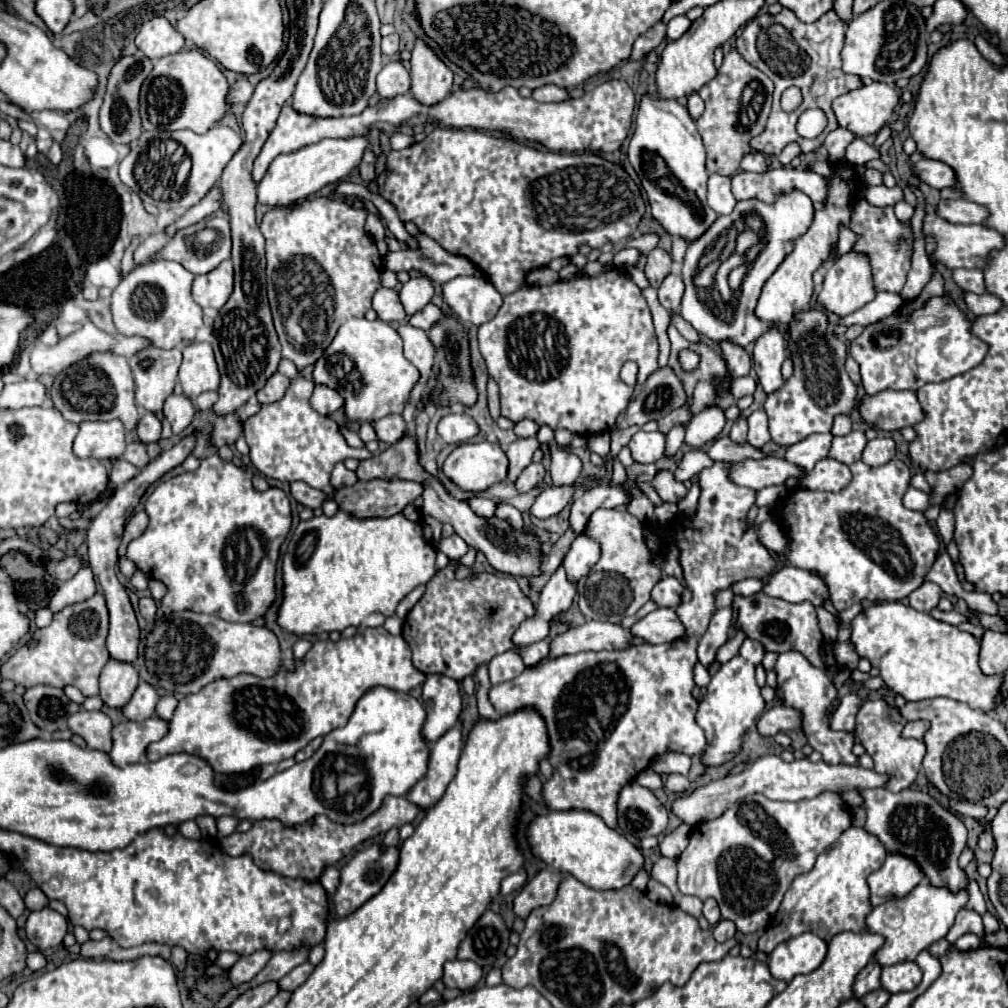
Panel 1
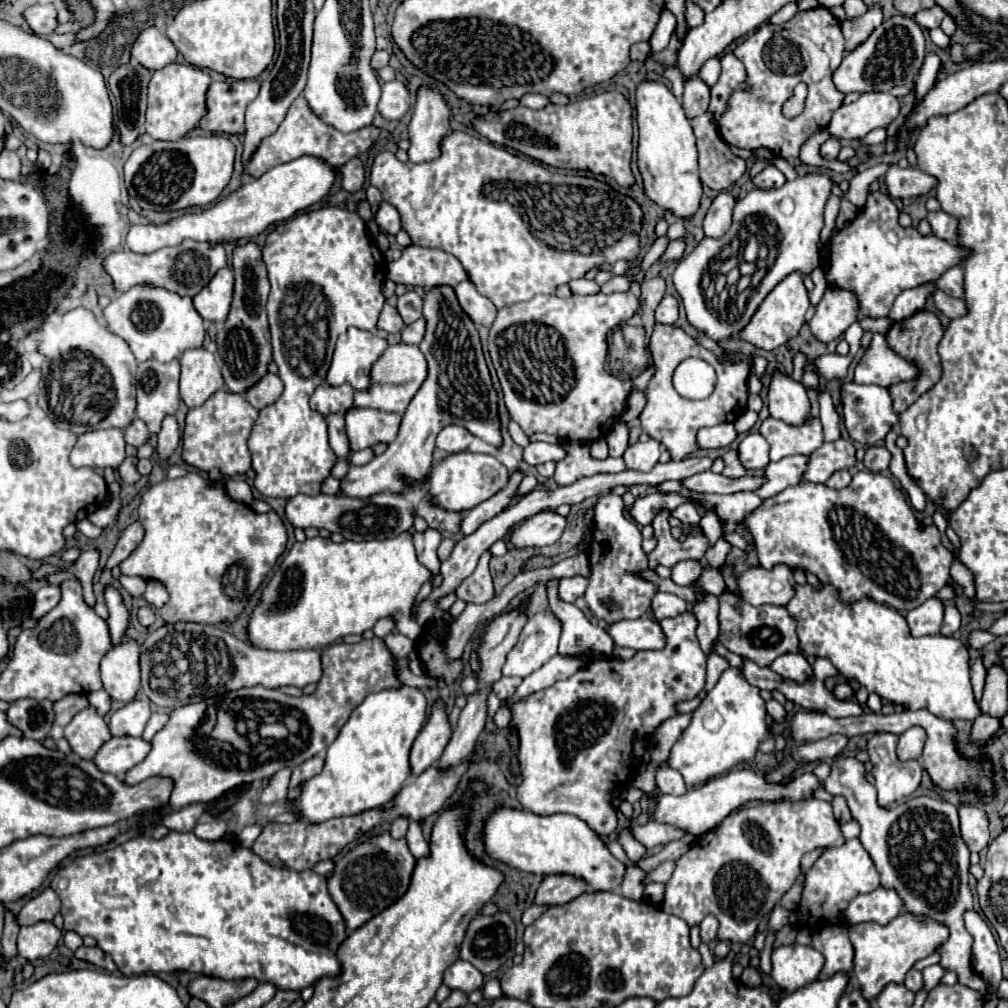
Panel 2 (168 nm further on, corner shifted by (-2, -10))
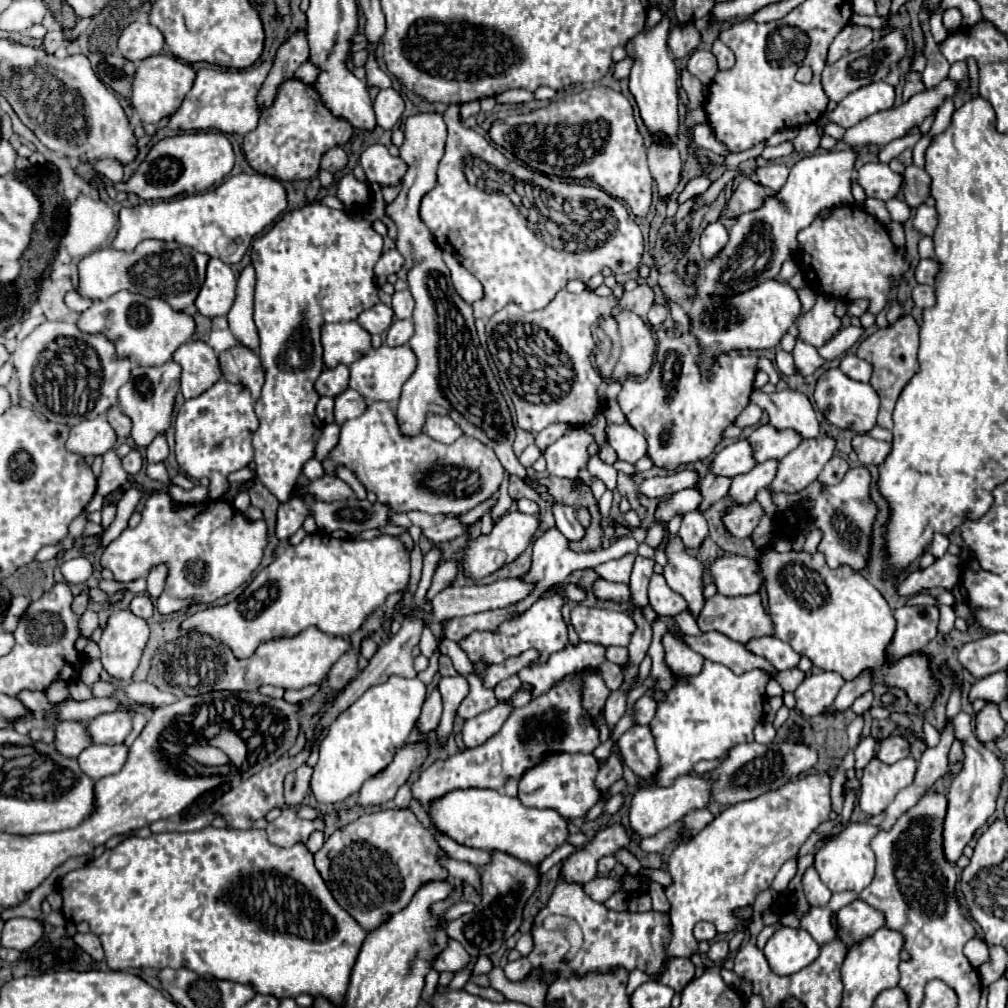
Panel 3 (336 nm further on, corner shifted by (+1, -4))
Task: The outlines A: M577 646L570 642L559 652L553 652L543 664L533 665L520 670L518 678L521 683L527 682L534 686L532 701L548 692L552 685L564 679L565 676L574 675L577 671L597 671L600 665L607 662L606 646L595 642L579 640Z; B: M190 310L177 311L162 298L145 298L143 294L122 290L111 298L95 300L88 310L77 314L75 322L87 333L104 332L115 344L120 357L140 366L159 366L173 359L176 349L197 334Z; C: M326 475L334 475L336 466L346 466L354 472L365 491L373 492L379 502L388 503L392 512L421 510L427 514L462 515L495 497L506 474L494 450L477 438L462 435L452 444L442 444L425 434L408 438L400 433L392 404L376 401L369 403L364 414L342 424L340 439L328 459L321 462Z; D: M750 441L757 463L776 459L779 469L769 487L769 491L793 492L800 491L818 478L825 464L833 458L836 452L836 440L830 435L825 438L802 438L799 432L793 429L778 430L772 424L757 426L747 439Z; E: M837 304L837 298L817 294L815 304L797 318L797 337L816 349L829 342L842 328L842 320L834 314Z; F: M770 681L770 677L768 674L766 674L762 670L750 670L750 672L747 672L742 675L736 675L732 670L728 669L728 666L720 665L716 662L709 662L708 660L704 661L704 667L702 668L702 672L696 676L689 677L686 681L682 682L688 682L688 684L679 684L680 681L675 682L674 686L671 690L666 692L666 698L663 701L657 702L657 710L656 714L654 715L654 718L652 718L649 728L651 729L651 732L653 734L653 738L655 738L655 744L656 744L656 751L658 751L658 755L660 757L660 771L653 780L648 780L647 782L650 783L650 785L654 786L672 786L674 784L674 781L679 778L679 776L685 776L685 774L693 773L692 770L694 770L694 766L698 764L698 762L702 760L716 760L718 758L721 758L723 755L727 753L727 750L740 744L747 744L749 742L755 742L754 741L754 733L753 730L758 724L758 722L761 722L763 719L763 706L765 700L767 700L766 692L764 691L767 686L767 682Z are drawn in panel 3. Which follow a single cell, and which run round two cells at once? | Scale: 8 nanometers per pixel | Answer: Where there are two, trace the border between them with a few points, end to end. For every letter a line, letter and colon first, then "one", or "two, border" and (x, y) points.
A: one
B: one
C: one
D: two, border (804, 438), (792, 449), (779, 461)
E: one
F: one

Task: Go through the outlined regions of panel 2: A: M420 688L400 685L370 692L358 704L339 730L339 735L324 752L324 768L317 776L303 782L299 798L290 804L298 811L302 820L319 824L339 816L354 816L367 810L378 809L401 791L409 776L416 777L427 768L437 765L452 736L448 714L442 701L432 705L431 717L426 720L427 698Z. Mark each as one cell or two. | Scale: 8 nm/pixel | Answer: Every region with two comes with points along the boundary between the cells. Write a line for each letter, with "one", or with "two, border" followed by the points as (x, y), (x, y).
A: two, border (427, 720), (410, 745), (408, 753), (410, 775)

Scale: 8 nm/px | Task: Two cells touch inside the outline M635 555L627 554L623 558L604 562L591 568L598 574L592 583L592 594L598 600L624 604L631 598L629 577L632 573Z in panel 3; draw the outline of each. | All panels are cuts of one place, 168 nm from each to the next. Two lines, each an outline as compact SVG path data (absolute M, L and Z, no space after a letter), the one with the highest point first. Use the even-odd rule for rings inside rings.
M627 554L623 558L604 562L591 569L598 574L598 577L604 578L604 580L629 584L629 577L633 570L634 561L635 555Z
M598 577L597 580L594 580L594 583L592 583L591 588L592 594L598 600L608 600L616 604L624 604L631 598L629 584L610 582Z

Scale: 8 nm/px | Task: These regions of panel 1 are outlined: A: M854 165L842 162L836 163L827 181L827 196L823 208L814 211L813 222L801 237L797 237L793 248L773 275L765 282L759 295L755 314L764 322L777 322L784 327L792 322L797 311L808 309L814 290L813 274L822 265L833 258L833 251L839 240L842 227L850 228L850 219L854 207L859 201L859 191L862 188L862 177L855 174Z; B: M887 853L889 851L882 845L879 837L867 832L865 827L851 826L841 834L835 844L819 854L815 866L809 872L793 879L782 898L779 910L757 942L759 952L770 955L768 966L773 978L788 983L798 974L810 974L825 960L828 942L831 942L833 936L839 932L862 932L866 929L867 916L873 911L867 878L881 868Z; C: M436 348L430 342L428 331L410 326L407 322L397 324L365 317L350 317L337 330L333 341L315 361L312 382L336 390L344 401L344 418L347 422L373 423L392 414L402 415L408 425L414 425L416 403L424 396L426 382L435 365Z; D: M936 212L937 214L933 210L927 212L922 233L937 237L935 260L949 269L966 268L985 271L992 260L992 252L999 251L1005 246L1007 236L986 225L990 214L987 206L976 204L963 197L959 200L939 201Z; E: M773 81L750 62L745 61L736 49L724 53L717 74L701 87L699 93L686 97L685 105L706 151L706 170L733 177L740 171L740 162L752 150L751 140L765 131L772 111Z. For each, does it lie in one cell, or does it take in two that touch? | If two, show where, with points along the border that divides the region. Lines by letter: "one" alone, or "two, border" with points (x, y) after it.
A: one
B: two, border (827, 943), (816, 933), (805, 931), (782, 941), (770, 954)
C: two, border (396, 326), (403, 354), (419, 373), (418, 382), (409, 394), (409, 401), (402, 415)
D: two, border (937, 214), (953, 223), (985, 224)
E: two, border (699, 93), (698, 95), (702, 99), (704, 110), (697, 120)

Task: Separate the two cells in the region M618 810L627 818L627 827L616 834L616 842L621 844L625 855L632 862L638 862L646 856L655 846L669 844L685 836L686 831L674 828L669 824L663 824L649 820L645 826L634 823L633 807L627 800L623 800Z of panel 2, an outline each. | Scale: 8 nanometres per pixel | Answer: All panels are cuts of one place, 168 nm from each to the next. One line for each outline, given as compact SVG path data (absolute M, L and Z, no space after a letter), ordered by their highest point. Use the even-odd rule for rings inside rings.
M626 799L620 803L618 810L627 818L627 826L630 827L632 835L635 840L645 846L646 851L651 851L655 846L666 845L674 840L679 840L686 834L684 830L674 828L669 824L654 822L652 819L645 826L634 823L633 807Z
M628 826L616 834L616 842L621 844L623 851L625 851L625 855L627 858L629 858L629 860L632 860L632 862L638 862L646 856L647 851L645 846L640 844L639 841L635 840L631 833L630 827Z

